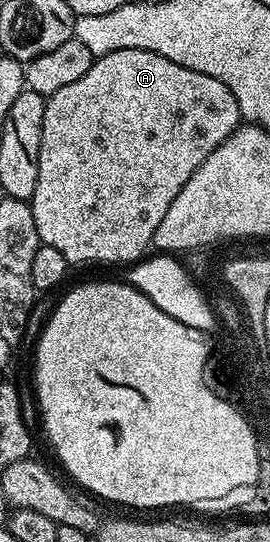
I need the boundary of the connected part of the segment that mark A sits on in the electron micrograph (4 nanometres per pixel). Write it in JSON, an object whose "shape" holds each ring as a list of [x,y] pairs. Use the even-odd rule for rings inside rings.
{"shape":[[[142,48],[99,55],[86,76],[66,84],[44,103],[38,185],[30,200],[41,243],[62,252],[70,264],[140,262],[149,253],[162,216],[174,204],[174,196],[182,192],[182,184],[241,122],[234,92],[214,76],[194,72]]]}

